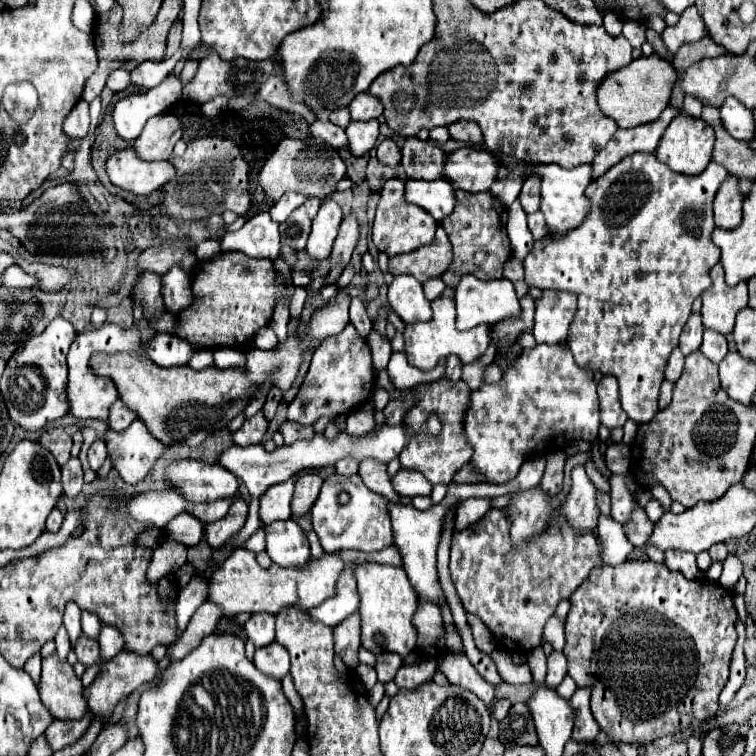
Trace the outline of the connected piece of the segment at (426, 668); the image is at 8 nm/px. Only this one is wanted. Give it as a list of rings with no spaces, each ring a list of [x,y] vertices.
[[[426,658],[414,666],[400,666],[394,676],[394,682],[398,688],[416,688],[424,680],[430,680],[434,670],[436,670],[436,660]]]

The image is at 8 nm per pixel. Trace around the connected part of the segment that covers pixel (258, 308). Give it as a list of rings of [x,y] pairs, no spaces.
[[[222,252],[216,260],[212,262],[202,262],[194,270],[194,280],[192,280],[192,294],[194,302],[180,312],[180,328],[176,334],[184,340],[190,340],[192,344],[198,344],[198,348],[222,348],[222,346],[232,346],[232,348],[244,348],[246,340],[256,334],[258,328],[268,324],[274,308],[274,266],[272,260],[256,260],[248,258],[242,252]]]

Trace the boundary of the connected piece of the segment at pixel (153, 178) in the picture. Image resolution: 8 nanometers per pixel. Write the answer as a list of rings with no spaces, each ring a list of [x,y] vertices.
[[[130,148],[116,150],[106,162],[106,170],[112,184],[134,194],[152,194],[176,178],[176,168],[172,162],[146,162]]]

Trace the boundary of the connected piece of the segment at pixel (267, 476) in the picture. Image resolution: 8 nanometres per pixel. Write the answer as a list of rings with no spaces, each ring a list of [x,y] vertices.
[[[384,424],[384,426],[378,426],[378,430],[366,432],[362,436],[352,436],[348,432],[340,432],[334,440],[328,440],[326,436],[316,434],[312,440],[298,440],[298,442],[288,444],[288,446],[284,444],[284,446],[278,446],[274,452],[266,452],[262,444],[254,444],[254,446],[246,446],[246,448],[232,446],[232,448],[224,450],[222,456],[220,456],[220,464],[226,470],[234,472],[234,476],[242,478],[242,482],[248,486],[249,493],[252,494],[252,504],[249,505],[248,517],[246,524],[242,526],[242,530],[238,534],[234,534],[223,547],[218,548],[216,551],[225,552],[228,545],[240,546],[240,542],[250,538],[262,526],[260,518],[258,518],[258,498],[268,486],[280,484],[280,482],[284,482],[284,480],[288,480],[288,478],[292,478],[292,476],[296,476],[300,472],[308,472],[312,468],[318,470],[318,468],[324,468],[324,466],[332,466],[342,458],[354,458],[358,462],[364,462],[364,460],[372,458],[372,460],[378,460],[382,464],[388,464],[416,436],[418,436],[416,432],[408,430],[408,424],[400,424],[400,426]]]

